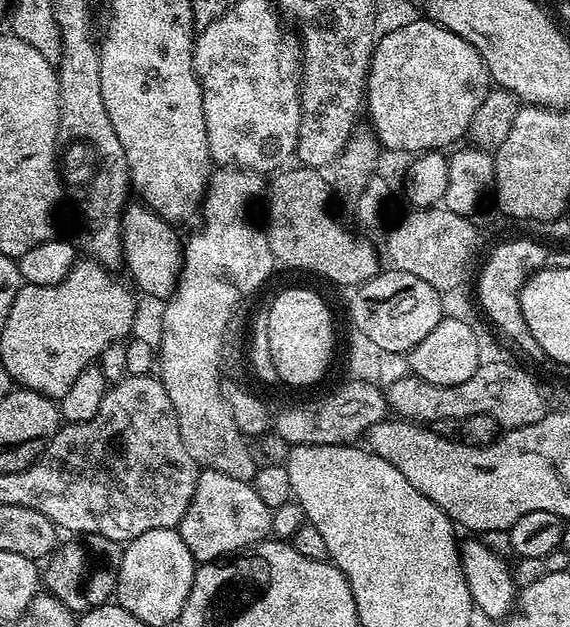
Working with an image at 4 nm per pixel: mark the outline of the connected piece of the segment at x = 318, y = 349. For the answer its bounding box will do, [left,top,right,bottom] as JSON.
[267,288,333,388]

